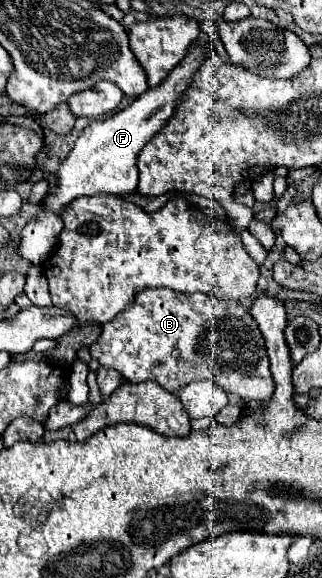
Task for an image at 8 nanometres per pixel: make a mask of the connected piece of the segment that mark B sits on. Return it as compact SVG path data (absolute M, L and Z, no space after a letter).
M146 289L146 293L140 293L134 301L134 305L130 305L130 309L124 309L114 321L108 321L104 327L102 327L102 335L96 343L92 343L88 347L88 353L100 361L102 367L108 367L108 369L116 369L124 375L126 381L130 383L142 383L142 381L156 381L158 385L162 385L166 391L172 391L172 393L178 393L182 387L186 387L188 383L196 381L196 379L210 379L214 381L218 387L222 387L228 395L234 395L234 397L240 397L244 401L268 401L274 393L274 381L272 381L272 375L270 375L270 363L268 363L268 353L266 353L266 347L264 347L264 337L258 329L258 323L254 321L254 317L250 315L250 309L242 303L242 301L222 301L218 297L210 297L208 293L174 293L170 289Z

